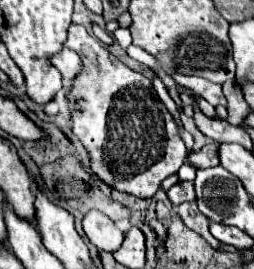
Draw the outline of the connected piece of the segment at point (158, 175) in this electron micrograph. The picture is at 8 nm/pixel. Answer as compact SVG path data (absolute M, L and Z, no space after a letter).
M82 25L68 27L64 47L74 49L82 59L82 73L72 81L66 97L72 113L72 131L88 151L90 171L122 193L138 199L154 197L162 181L176 175L188 157L172 113L158 99L148 77L122 65Z

